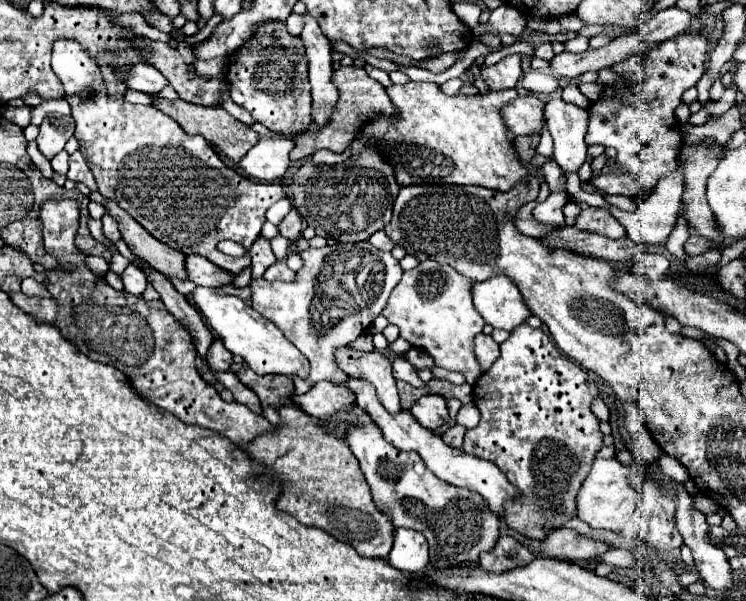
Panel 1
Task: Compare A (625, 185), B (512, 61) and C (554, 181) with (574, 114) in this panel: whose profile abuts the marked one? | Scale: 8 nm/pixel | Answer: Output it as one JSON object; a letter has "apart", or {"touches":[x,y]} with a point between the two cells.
{"A":{"touches":[587,127]},"B":"apart","C":{"touches":[559,167]}}

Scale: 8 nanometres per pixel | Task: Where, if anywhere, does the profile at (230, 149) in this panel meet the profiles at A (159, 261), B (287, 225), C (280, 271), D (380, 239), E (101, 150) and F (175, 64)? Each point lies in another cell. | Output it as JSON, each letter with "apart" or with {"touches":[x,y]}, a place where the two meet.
{"A":"apart","B":"apart","C":"apart","D":"apart","E":{"touches":[184,129]},"F":{"touches":[197,103]}}

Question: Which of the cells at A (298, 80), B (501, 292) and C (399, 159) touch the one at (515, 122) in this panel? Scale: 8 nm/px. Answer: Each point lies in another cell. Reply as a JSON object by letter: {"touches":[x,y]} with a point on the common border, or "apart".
{"A":"apart","B":"apart","C":{"touches":[504,118]}}

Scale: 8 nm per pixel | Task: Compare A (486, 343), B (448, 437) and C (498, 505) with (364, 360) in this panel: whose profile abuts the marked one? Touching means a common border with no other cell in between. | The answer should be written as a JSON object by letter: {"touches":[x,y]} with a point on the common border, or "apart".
{"A":"apart","B":"apart","C":{"touches":[376,394]}}

